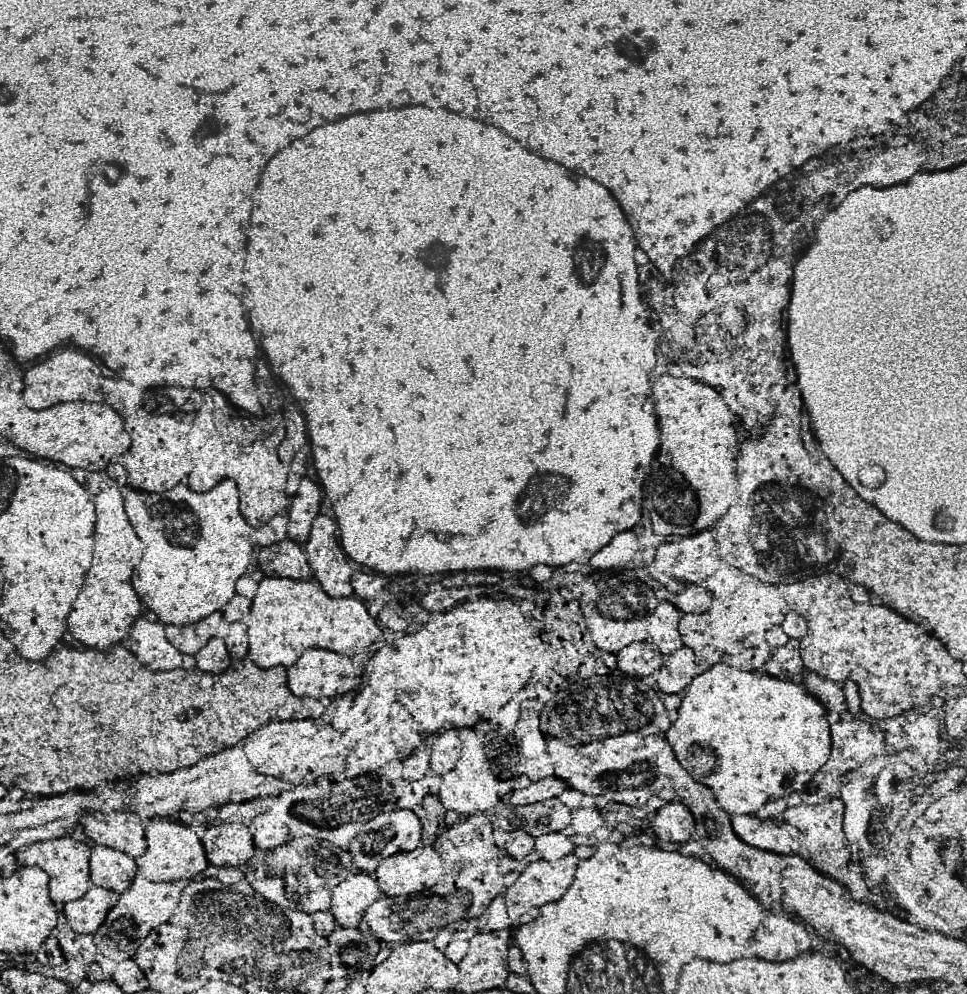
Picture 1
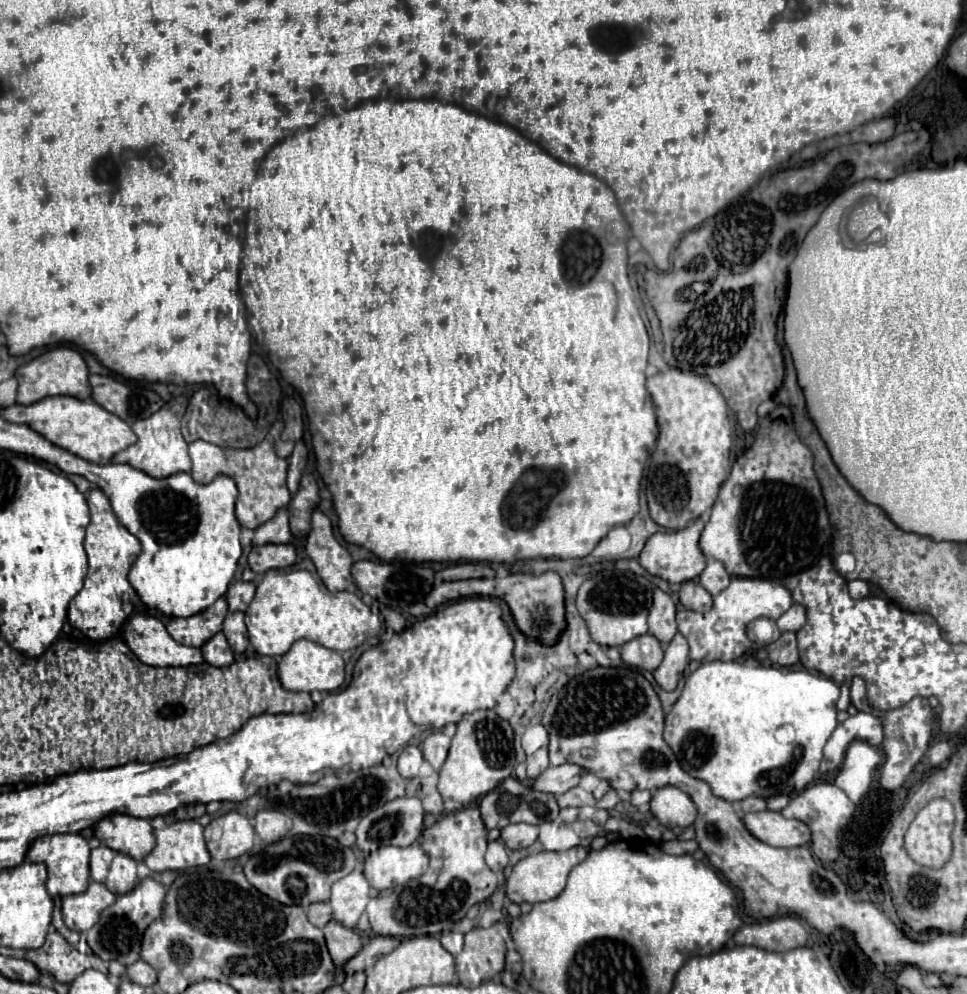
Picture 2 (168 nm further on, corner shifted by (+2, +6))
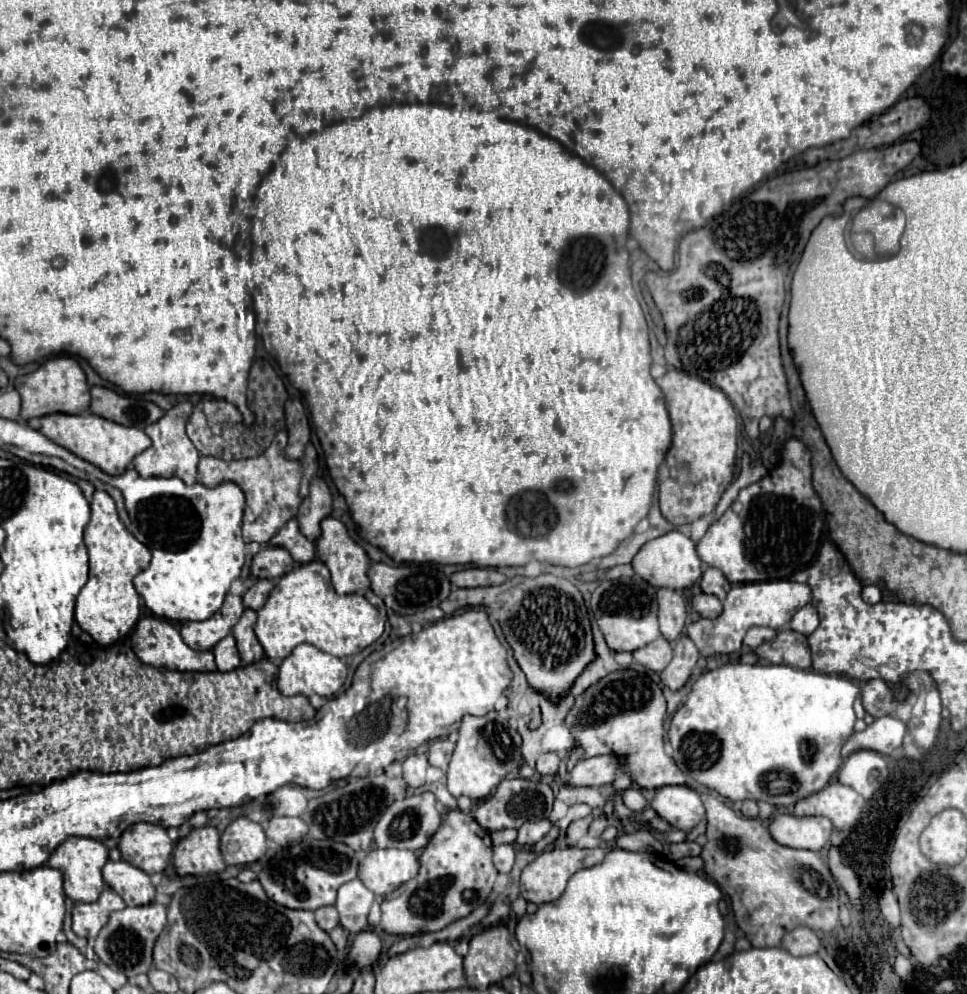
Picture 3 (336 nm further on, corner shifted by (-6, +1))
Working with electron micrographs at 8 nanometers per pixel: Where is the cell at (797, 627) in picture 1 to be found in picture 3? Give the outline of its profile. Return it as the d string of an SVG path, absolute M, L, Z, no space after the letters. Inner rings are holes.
M806 604L802 606L800 610L796 610L796 614L792 616L790 624L788 624L792 630L800 632L800 634L812 634L816 628L818 628L818 612L812 604Z

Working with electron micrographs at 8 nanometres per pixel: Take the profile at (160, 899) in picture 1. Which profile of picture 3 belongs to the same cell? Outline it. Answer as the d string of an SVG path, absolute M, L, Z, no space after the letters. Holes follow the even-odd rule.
M152 902L148 906L124 908L120 912L114 912L108 924L100 930L94 944L94 952L108 966L122 970L128 978L134 978L152 968L152 948L164 926L166 926L166 908L158 902Z

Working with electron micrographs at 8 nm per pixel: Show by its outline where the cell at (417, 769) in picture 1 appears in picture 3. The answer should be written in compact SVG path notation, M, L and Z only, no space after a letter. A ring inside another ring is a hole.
M414 752L402 762L402 768L404 768L406 784L410 788L418 788L424 784L424 776L428 770L428 756L424 752Z

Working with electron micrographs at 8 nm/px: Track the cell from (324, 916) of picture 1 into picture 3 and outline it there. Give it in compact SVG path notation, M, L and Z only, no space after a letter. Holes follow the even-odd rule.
M334 906L318 908L318 910L314 912L314 916L316 916L316 924L318 924L322 930L326 930L326 932L330 932L332 928L338 926L338 912L336 912Z

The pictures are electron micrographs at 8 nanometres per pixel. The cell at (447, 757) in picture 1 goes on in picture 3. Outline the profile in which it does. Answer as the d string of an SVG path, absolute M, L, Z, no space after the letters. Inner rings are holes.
M440 738L440 740L434 740L430 744L430 754L428 754L428 762L440 770L446 770L448 768L448 758L452 758L452 750L454 750L454 744L446 738Z

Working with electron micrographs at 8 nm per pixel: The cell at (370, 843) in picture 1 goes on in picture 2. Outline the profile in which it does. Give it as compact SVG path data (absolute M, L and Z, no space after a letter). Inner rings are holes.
M402 797L402 799L388 801L386 805L372 809L360 821L360 825L356 829L356 845L366 855L372 853L378 847L384 847L384 845L400 845L400 847L412 845L422 833L422 821L424 821L424 811L422 811L420 799L416 799L416 797Z

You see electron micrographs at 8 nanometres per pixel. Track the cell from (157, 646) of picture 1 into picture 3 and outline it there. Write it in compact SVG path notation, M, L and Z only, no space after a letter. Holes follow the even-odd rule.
M146 616L140 618L134 632L130 634L130 642L132 642L132 650L136 652L136 656L150 666L156 668L166 668L166 670L176 670L176 672L214 672L216 670L216 662L214 662L214 654L208 652L198 652L192 650L190 646L184 644L180 632L162 618L156 616Z

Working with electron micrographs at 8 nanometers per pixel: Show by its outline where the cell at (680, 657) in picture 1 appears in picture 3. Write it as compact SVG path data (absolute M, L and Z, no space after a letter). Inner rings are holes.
M682 636L676 640L674 644L674 658L672 662L660 672L660 680L664 686L668 686L670 690L680 690L688 678L692 668L698 662L698 648L694 646L694 642L688 636Z

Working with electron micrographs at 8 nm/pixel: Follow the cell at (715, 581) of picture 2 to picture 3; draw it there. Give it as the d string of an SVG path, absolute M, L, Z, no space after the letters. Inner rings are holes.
M706 568L706 572L702 574L702 582L700 582L700 590L706 594L714 594L720 600L726 598L728 590L730 590L730 582L724 578L724 574L716 568Z

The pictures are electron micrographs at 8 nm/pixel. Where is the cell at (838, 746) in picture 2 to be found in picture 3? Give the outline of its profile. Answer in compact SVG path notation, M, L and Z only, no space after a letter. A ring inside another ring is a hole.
M884 716L874 720L864 732L852 734L852 738L844 744L842 754L848 756L858 750L874 750L878 754L892 754L902 746L902 738L906 732L906 724L898 718Z

